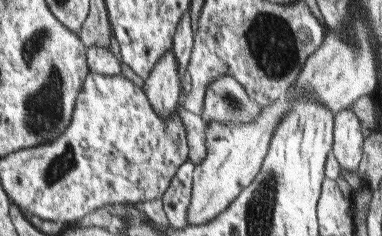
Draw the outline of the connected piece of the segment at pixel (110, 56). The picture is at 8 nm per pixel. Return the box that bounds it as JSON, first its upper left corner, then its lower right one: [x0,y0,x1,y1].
[87,30,122,76]

